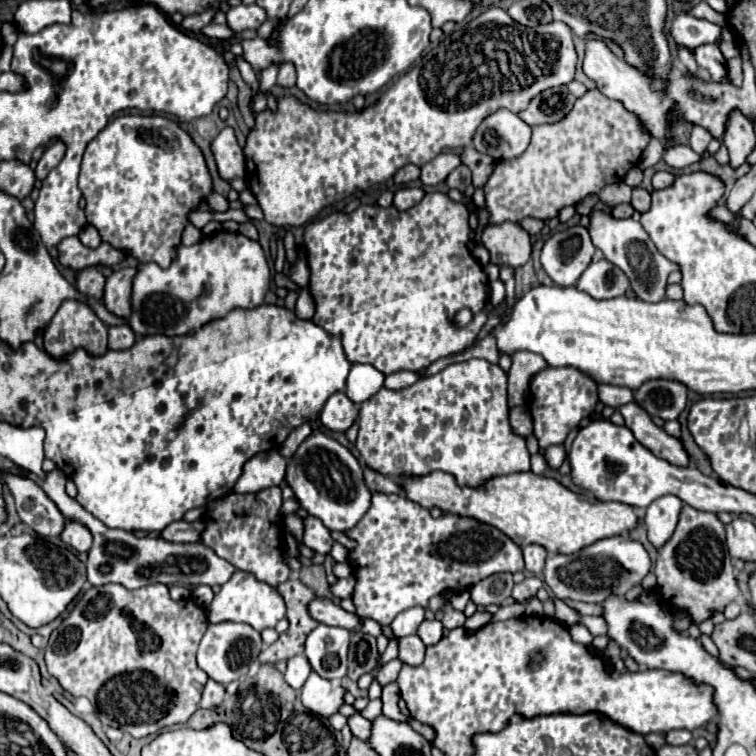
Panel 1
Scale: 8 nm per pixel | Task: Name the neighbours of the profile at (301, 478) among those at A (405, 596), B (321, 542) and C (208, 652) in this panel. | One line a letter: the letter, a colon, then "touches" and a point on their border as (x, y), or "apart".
A: touches (363, 514)
B: touches (321, 521)
C: apart

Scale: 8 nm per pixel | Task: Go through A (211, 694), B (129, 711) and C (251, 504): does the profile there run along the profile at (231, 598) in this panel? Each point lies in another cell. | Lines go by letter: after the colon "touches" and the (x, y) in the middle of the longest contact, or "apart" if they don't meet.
A: apart
B: touches (206, 615)
C: touches (257, 579)

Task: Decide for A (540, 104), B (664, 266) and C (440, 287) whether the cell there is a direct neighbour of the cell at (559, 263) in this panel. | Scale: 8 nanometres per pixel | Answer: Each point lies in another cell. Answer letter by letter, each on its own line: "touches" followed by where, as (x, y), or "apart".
A: apart
B: touches (590, 239)
C: apart

